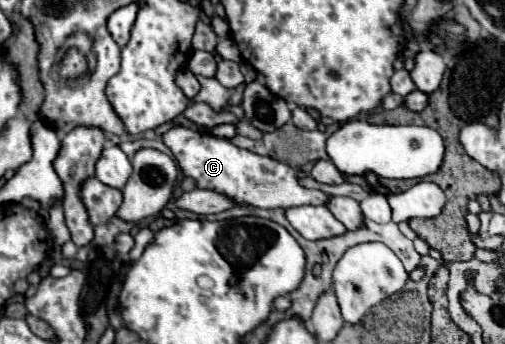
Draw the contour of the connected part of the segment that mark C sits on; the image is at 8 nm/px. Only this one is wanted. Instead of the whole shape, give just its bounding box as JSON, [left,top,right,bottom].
[163,126,331,208]

